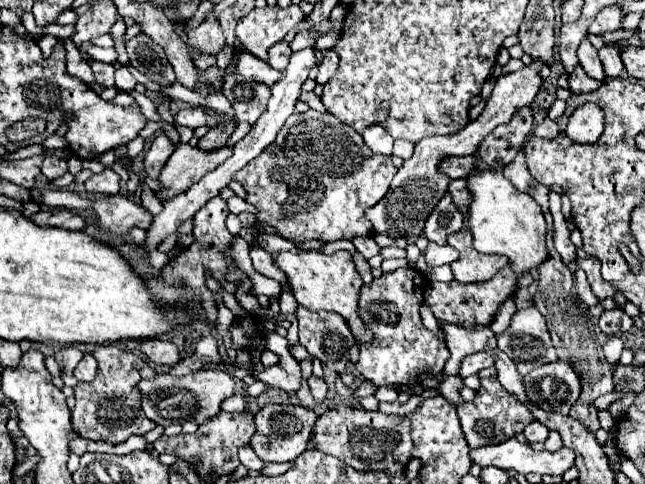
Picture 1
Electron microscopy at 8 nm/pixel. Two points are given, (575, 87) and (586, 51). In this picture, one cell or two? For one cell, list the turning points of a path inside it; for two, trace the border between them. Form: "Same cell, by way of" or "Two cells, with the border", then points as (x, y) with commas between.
Two cells, with the border (579, 64), (584, 68), (584, 71), (590, 77), (593, 77), (594, 79), (597, 79), (598, 81), (602, 82)

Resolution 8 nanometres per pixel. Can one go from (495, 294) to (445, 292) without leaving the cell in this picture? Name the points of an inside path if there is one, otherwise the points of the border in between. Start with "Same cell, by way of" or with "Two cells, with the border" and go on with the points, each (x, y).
Same cell, by way of (470, 291)

